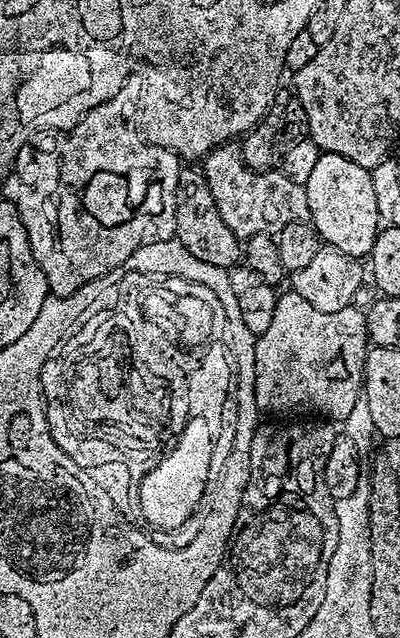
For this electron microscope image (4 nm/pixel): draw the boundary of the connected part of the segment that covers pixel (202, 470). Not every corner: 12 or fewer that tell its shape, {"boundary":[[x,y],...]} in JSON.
{"boundary":[[180,456],[149,467],[143,527],[180,528],[209,487],[214,456]]}

